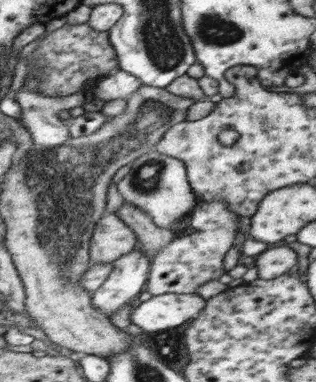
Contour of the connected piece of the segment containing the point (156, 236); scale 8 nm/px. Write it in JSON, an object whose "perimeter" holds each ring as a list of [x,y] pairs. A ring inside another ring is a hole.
{"perimeter":[[[124,201],[115,214],[135,232],[137,243],[134,249],[141,250],[147,256],[153,256],[165,249],[175,239],[173,232],[157,227],[146,211],[132,203]]]}

